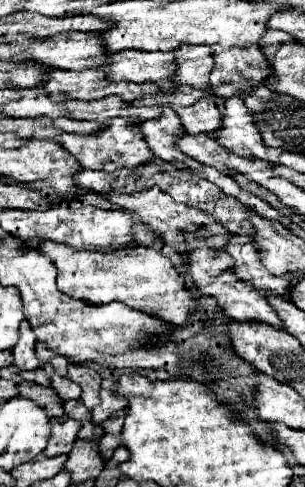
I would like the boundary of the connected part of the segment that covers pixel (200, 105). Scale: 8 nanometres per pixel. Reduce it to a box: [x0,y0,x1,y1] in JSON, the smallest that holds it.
[172,87,220,133]

